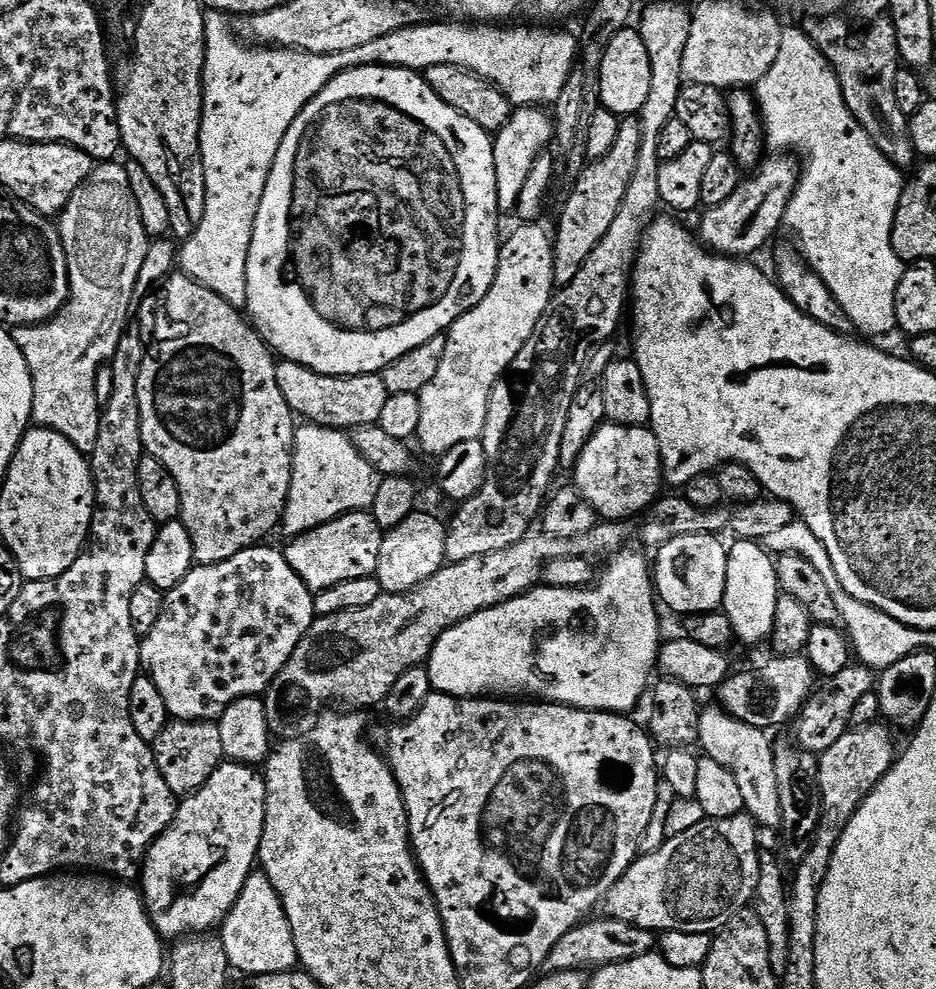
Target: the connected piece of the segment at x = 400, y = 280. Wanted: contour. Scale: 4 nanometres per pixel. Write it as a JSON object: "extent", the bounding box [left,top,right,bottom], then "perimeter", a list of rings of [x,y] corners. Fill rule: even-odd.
{"extent":[246,64,502,376],"perimeter":[[[364,64],[360,68],[345,68],[339,72],[300,111],[286,138],[282,138],[282,146],[272,163],[254,222],[253,240],[246,262],[246,312],[273,353],[324,376],[380,374],[387,364],[402,358],[402,354],[430,342],[430,338],[447,333],[459,316],[478,306],[478,302],[486,298],[496,277],[502,243],[501,237],[496,237],[496,216],[500,207],[492,141],[493,137],[484,132],[478,122],[470,122],[470,118],[454,110],[454,106],[446,106],[446,102],[430,90],[419,71]]]}

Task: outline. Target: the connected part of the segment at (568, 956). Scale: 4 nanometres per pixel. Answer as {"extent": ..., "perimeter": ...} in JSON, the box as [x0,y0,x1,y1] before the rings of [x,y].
{"extent":[546,918,656,973],"perimeter":[[[592,918],[588,920],[592,928],[581,923],[580,927],[574,927],[558,942],[558,946],[554,946],[554,950],[550,950],[548,962],[546,965],[549,973],[554,972],[579,972],[581,970],[599,970],[610,966],[611,964],[621,964],[635,957],[649,955],[656,946],[655,933],[636,927],[633,924],[618,921],[611,918]]]}

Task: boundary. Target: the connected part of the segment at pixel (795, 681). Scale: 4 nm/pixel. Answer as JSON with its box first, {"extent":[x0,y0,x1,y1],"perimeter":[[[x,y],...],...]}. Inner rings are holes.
{"extent":[722,654,817,730],"perimeter":[[[804,654],[781,655],[774,658],[766,668],[756,673],[744,672],[741,676],[731,675],[722,686],[724,692],[723,709],[736,719],[752,725],[752,727],[763,730],[770,730],[772,726],[778,726],[788,721],[795,713],[796,715],[805,707],[807,700],[813,695],[817,687],[817,673],[807,657]]]}

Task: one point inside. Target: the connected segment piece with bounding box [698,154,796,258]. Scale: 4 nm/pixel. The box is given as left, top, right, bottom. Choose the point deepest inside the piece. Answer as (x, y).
(738, 228)

